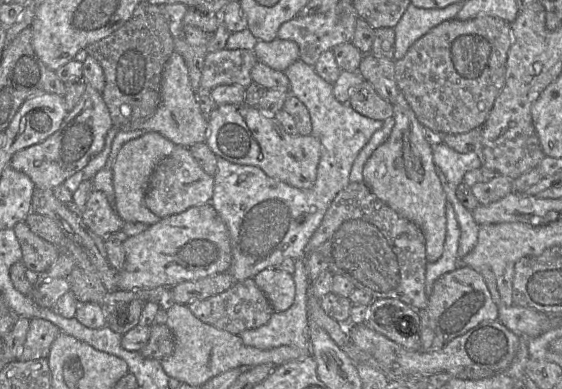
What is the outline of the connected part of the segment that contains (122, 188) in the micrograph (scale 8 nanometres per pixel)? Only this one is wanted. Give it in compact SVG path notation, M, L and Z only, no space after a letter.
M147 132L142 137L130 140L121 147L111 171L116 212L124 222L139 222L148 226L159 222L160 218L145 205L145 193L152 172L175 148L175 144L157 132Z

